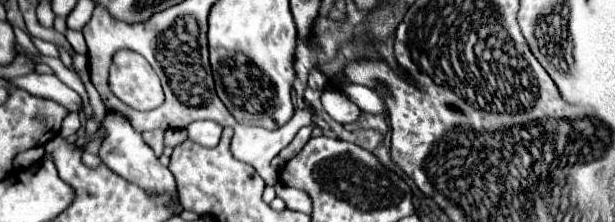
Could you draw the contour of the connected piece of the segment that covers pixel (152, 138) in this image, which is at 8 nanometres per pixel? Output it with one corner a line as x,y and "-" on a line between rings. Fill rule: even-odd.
157,129
157,131
147,131
143,133
143,141
155,151
155,155
159,157
161,151
163,151
163,131

